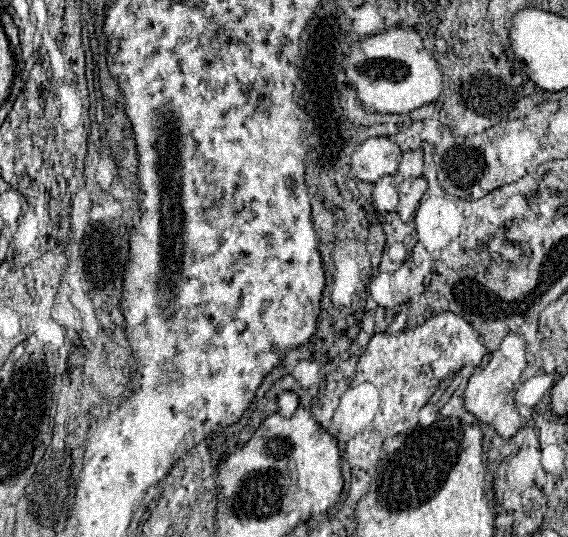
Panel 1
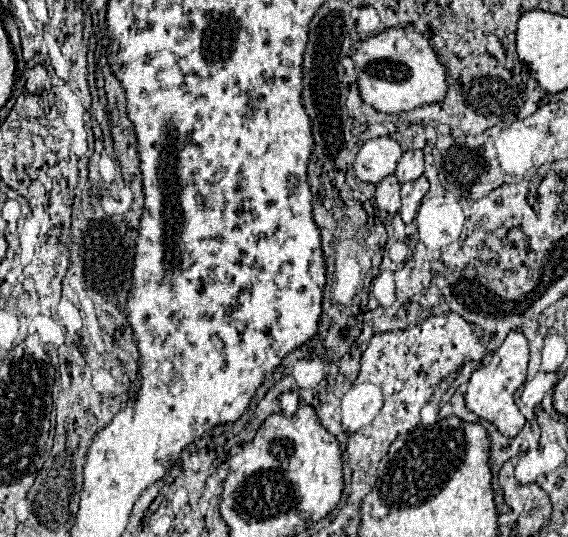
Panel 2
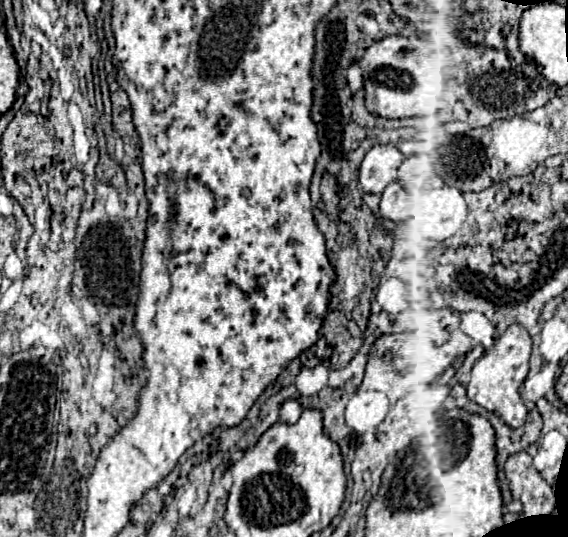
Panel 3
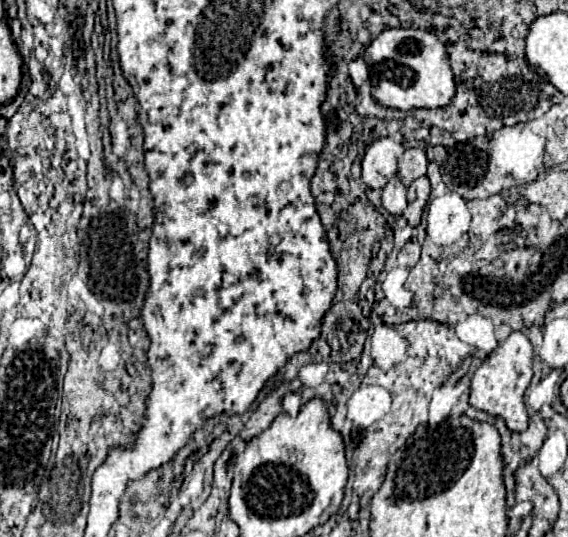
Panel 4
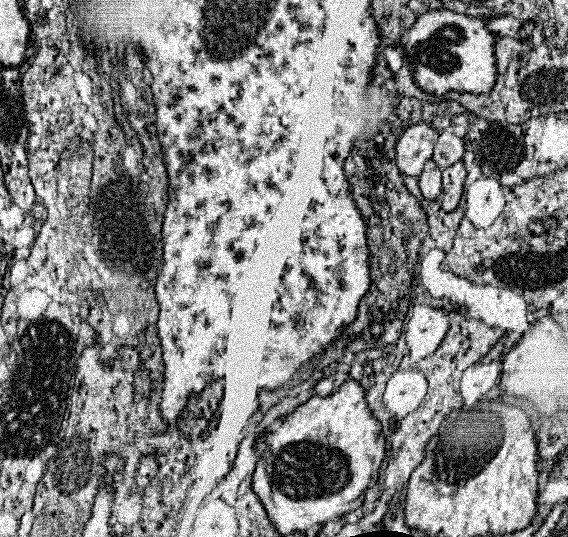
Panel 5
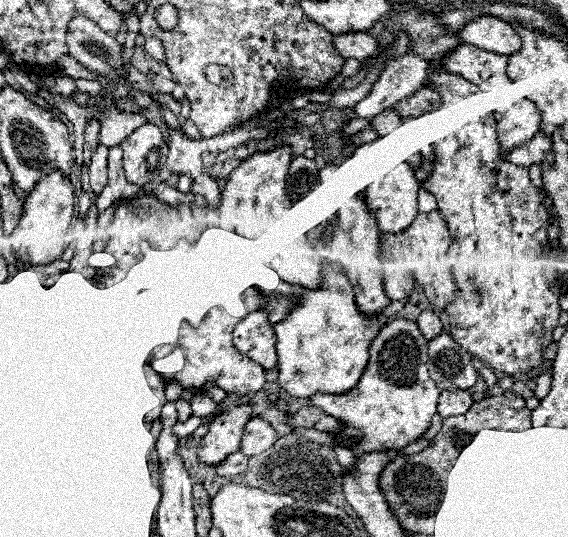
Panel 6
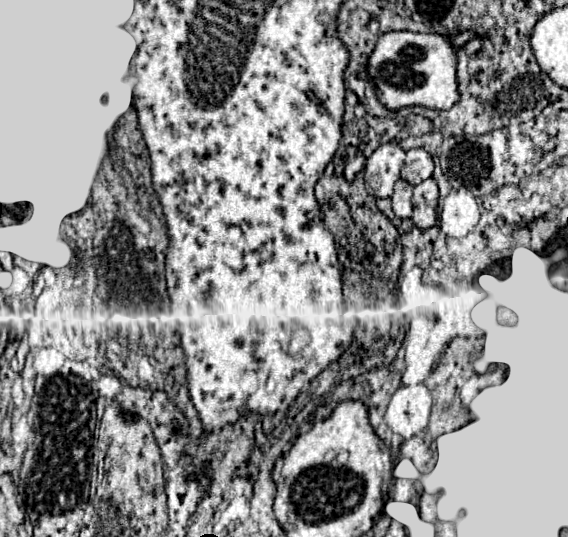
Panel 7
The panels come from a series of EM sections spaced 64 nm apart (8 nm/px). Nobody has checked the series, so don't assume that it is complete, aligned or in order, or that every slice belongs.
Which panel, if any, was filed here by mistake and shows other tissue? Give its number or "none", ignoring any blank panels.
6

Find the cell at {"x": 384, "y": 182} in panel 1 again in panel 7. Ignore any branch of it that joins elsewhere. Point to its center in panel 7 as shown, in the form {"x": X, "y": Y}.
{"x": 402, "y": 199}

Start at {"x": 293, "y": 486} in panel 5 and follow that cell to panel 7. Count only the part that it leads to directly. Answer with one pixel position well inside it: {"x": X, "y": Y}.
{"x": 333, "y": 486}

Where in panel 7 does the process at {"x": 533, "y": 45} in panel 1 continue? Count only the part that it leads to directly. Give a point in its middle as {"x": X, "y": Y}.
{"x": 565, "y": 50}

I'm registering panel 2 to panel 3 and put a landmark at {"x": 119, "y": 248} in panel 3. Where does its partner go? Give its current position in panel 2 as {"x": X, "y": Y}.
{"x": 119, "y": 241}

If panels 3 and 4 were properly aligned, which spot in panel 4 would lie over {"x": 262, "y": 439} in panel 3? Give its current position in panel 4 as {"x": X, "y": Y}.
{"x": 262, "y": 432}

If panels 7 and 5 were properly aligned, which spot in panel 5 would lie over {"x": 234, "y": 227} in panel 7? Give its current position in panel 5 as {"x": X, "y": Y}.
{"x": 242, "y": 187}

